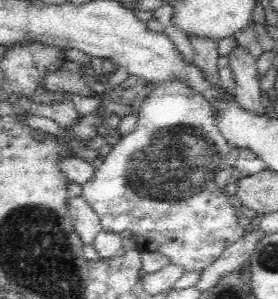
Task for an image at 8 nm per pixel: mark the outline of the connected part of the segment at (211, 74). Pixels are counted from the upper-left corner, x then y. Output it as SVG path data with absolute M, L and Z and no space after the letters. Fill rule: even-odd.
M189 32L186 33L186 36L193 49L192 63L202 73L212 91L215 91L215 100L234 99L232 92L227 91L219 81L218 42L209 36L195 36Z

